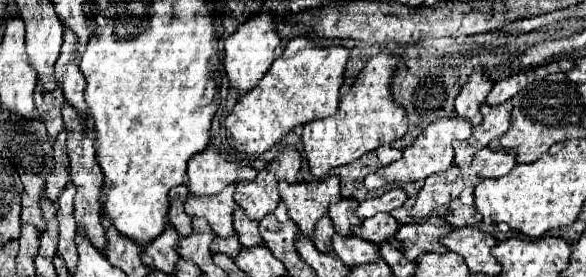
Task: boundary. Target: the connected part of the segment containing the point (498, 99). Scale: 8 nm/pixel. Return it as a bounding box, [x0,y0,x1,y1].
[486,72,526,106]

